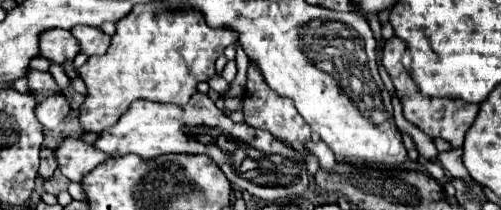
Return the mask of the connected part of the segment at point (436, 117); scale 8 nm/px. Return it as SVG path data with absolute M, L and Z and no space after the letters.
M390 37L390 39L386 41L386 45L384 45L384 59L382 59L382 63L384 63L384 67L386 67L386 71L388 71L394 87L396 87L396 95L398 95L400 101L402 101L404 117L406 117L412 125L416 125L420 131L424 131L428 137L432 137L432 139L434 139L434 137L442 137L442 139L446 139L454 149L456 149L456 147L462 147L464 135L466 135L466 131L470 129L470 125L474 123L480 107L478 107L478 105L470 105L470 103L466 103L466 101L462 101L462 99L424 97L424 95L420 93L420 89L416 87L414 79L410 77L410 71L408 71L406 65L402 63L404 53L406 53L406 43L404 43L402 39L398 39L398 37Z

